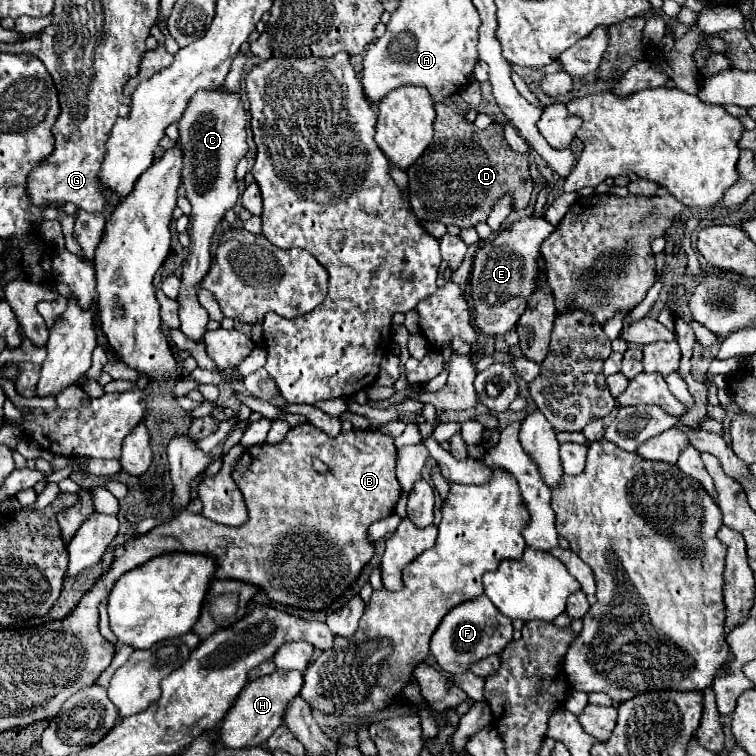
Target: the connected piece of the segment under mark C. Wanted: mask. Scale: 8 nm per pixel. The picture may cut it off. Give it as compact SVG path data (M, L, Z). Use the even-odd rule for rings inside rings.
M224 86L218 88L204 88L198 90L192 100L188 102L188 108L184 110L180 122L180 148L182 148L182 186L186 192L186 198L192 204L188 234L190 234L190 248L188 258L182 272L182 284L178 294L178 316L180 316L180 330L186 334L186 338L194 342L202 342L206 334L208 324L208 312L200 306L196 290L200 280L206 276L210 268L210 240L214 234L214 228L224 218L224 212L234 208L238 200L238 184L236 184L236 164L240 158L248 152L246 144L246 110L242 96L238 92L228 92Z

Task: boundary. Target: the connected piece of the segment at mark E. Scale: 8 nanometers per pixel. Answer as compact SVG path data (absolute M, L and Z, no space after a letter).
M522 218L484 244L476 252L474 270L472 270L472 308L476 316L476 328L482 334L502 336L508 330L516 328L520 314L526 310L528 298L540 288L540 244L554 230L544 218Z

